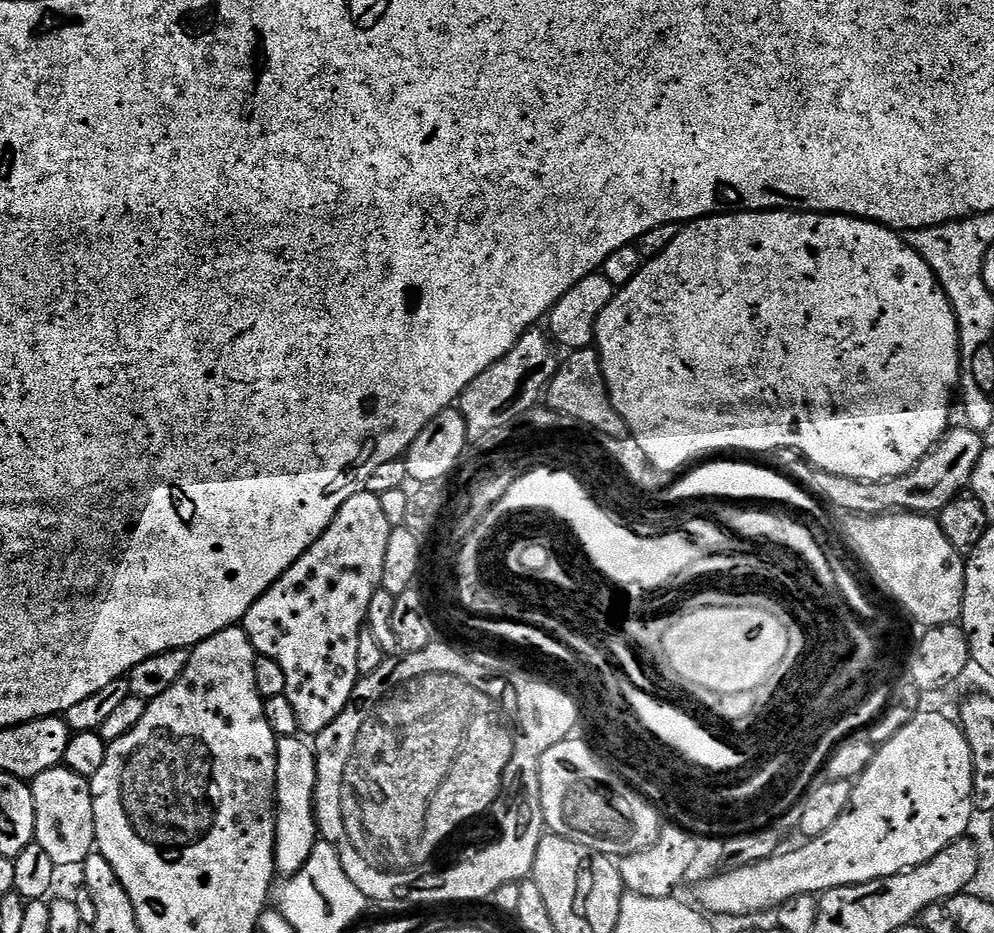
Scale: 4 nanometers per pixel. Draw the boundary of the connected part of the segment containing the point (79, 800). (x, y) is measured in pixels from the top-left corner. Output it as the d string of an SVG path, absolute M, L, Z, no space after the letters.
M63 766L38 774L30 782L34 798L36 819L35 843L50 854L52 861L61 869L71 864L83 865L96 848L94 830L94 798L89 777L74 774Z

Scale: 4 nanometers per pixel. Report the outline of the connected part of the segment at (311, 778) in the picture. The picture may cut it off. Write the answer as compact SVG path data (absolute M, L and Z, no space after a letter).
M281 736L276 742L276 871L288 878L306 866L318 843L316 749L307 739L300 739L304 738Z

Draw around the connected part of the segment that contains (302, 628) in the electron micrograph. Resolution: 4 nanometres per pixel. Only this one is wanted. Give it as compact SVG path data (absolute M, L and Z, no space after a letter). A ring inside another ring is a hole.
M362 491L346 498L330 526L308 547L250 606L242 621L244 633L250 638L259 655L274 658L286 674L286 690L290 706L298 714L300 732L315 738L338 714L342 714L352 700L352 691L360 679L357 657L360 632L366 627L370 598L382 586L382 566L386 566L386 545L390 543L392 523L382 511L380 498Z

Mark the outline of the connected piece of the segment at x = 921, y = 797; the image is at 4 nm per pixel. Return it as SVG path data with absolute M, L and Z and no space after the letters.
M921 710L914 719L906 722L906 726L902 726L902 730L898 730L898 734L894 734L894 738L875 749L875 756L864 772L855 777L848 808L842 818L826 830L826 834L804 842L801 848L781 851L757 864L724 870L719 873L721 876L712 874L699 885L700 900L709 913L752 916L767 908L775 910L782 902L798 898L798 894L816 896L829 892L831 888L865 884L908 872L930 862L930 858L946 850L946 846L961 839L967 833L973 813L972 755L963 730L953 717L951 720L940 712Z

